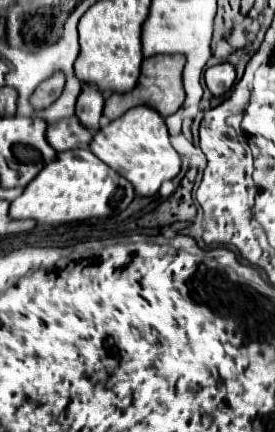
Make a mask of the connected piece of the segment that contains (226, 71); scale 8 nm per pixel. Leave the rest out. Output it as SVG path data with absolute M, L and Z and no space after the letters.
M224 62L224 64L216 64L216 66L210 66L206 72L204 72L204 78L206 78L206 86L210 88L210 92L214 96L224 96L234 80L236 80L236 72L234 72L234 66Z

